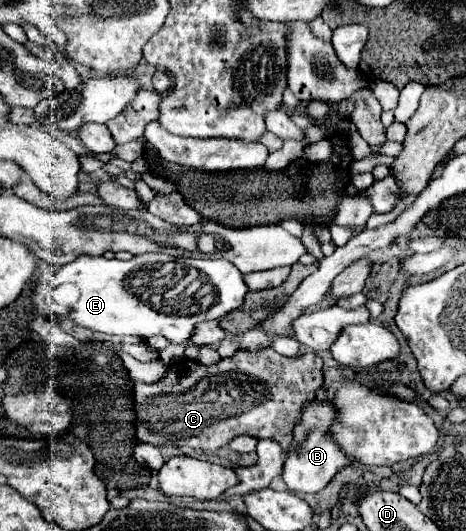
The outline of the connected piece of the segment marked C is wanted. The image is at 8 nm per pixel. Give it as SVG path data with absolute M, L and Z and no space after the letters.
M266 349L262 353L250 353L250 351L236 351L232 357L228 359L220 359L216 365L210 365L210 367L202 367L200 363L196 361L180 361L180 363L174 363L170 365L168 373L158 381L158 383L140 383L140 381L134 381L134 403L136 405L146 405L146 421L140 421L136 423L136 433L138 433L138 441L140 443L150 443L150 445L158 445L158 447L194 447L194 449L204 449L204 451L216 451L220 447L226 447L228 441L236 435L252 435L256 439L274 439L280 443L282 451L288 453L288 447L292 443L292 431L294 427L298 425L300 417L302 417L302 405L306 401L314 401L316 399L316 391L322 387L322 359L316 355L316 353L306 353L306 355L300 355L300 357L284 357L280 353L276 353L274 349Z

